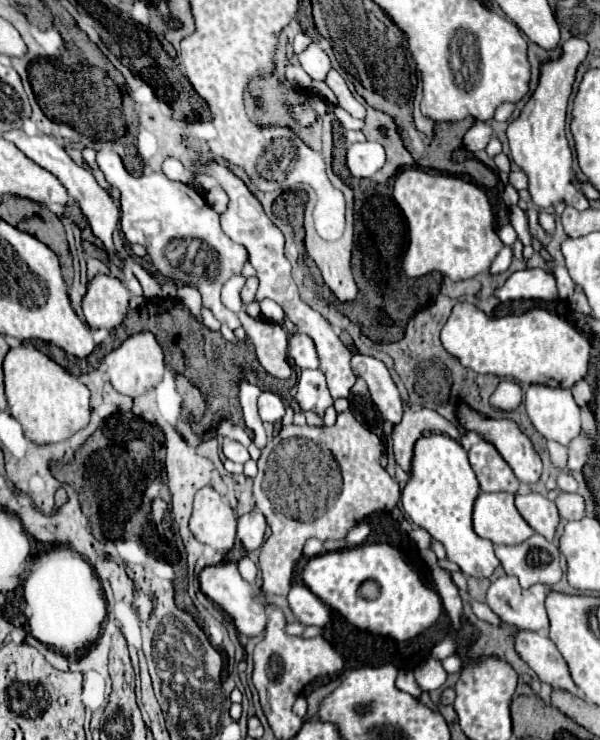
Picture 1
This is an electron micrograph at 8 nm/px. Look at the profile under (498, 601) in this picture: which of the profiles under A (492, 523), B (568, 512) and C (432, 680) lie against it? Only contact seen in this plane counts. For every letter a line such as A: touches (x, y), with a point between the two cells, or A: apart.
A: apart
B: apart
C: apart

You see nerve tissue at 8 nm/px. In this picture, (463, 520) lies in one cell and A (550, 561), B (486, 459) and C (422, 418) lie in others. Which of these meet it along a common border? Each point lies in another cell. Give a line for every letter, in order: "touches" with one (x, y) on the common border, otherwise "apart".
A: touches (496, 556)
B: touches (473, 471)
C: touches (411, 453)

